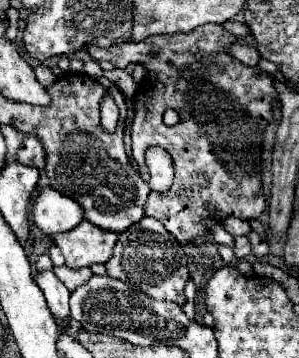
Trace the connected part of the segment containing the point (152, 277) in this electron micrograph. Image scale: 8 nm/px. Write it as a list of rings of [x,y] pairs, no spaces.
[[[144,216],[138,224],[122,232],[118,236],[114,256],[104,266],[108,276],[118,278],[134,288],[140,288],[144,294],[156,300],[168,300],[180,306],[186,302],[184,284],[188,280],[188,266],[184,250],[178,244],[178,240],[156,218]]]

